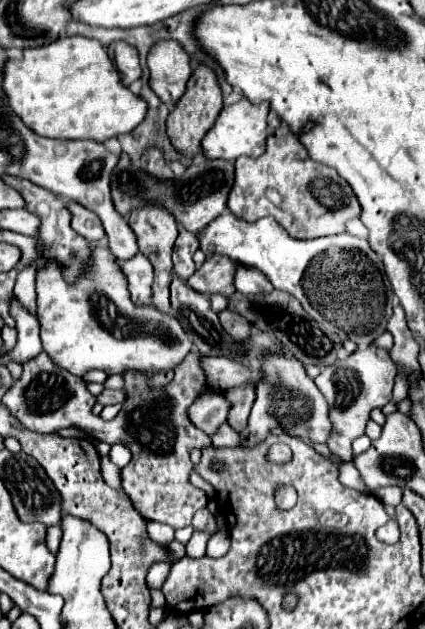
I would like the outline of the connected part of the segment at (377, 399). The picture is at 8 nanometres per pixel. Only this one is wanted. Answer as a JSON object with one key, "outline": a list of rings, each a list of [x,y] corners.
{"outline":[[[374,345],[356,351],[346,361],[336,361],[334,365],[326,367],[314,381],[322,395],[330,405],[330,421],[332,431],[326,441],[328,449],[342,461],[352,461],[352,441],[364,435],[364,427],[370,421],[370,413],[376,407],[384,407],[392,401],[392,387],[396,377],[396,365],[392,363],[386,351],[376,349]]]}

